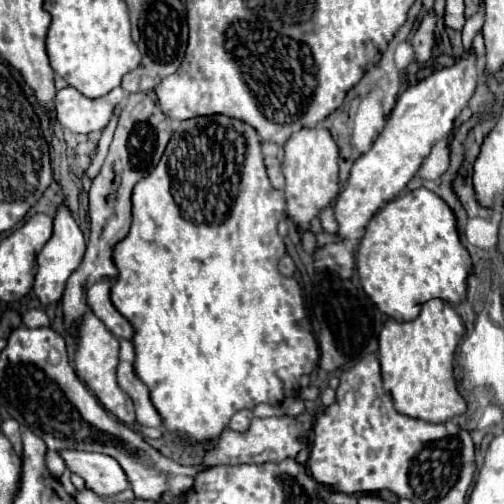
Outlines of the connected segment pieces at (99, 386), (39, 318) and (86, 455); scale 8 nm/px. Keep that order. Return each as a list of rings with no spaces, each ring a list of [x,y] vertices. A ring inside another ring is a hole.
[[[89,311],[79,325],[79,339],[77,339],[77,353],[75,353],[77,377],[85,381],[87,387],[91,387],[95,397],[109,413],[113,413],[121,423],[131,427],[135,423],[135,411],[133,411],[131,397],[117,385],[117,375],[115,375],[117,365],[119,365],[119,339],[111,331],[107,331],[107,327]]]
[[[31,309],[23,315],[23,323],[27,327],[47,327],[49,325],[49,319],[45,315],[43,309]]]
[[[59,451],[59,455],[69,471],[79,475],[85,481],[85,487],[101,497],[115,495],[129,487],[125,471],[109,455],[89,451]]]

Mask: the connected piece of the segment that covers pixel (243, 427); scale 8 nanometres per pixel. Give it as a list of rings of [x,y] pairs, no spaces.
[[[241,409],[241,411],[237,411],[231,417],[229,429],[233,429],[233,431],[247,431],[247,427],[251,425],[251,419],[253,419],[253,411],[251,409]]]

